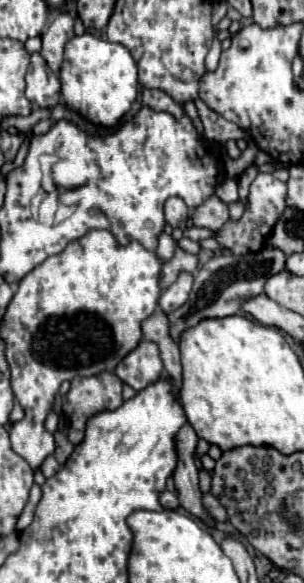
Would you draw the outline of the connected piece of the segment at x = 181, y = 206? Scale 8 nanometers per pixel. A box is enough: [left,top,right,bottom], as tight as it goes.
[165,198,189,228]

